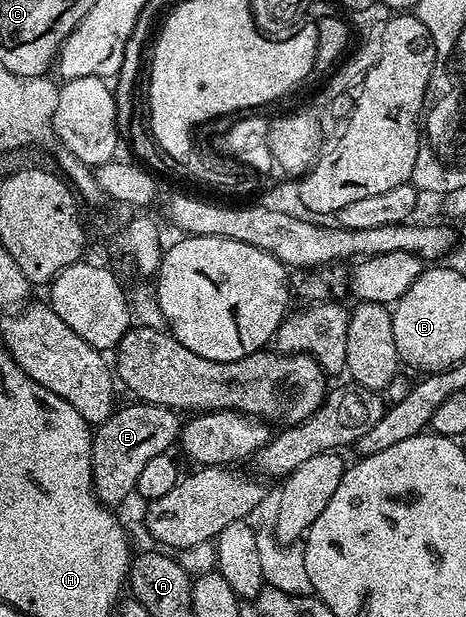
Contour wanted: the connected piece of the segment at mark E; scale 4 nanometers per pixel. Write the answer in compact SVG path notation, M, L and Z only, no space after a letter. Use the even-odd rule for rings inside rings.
M133 403L118 408L93 435L93 492L106 507L121 507L134 496L139 474L155 455L169 453L178 444L182 414L175 409L148 403Z

